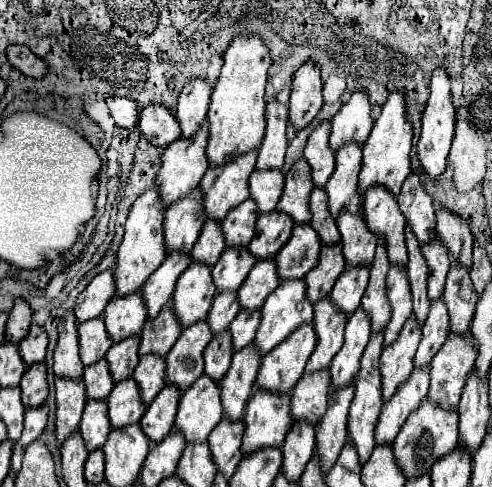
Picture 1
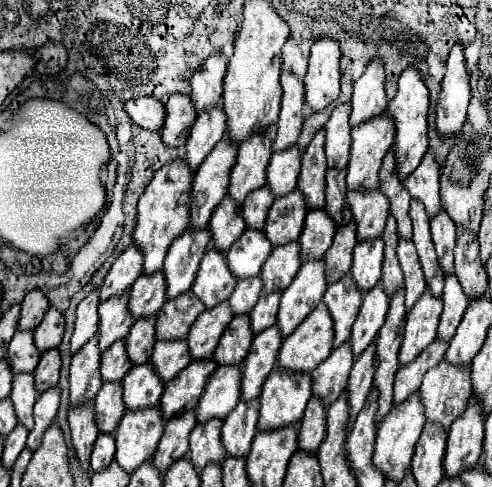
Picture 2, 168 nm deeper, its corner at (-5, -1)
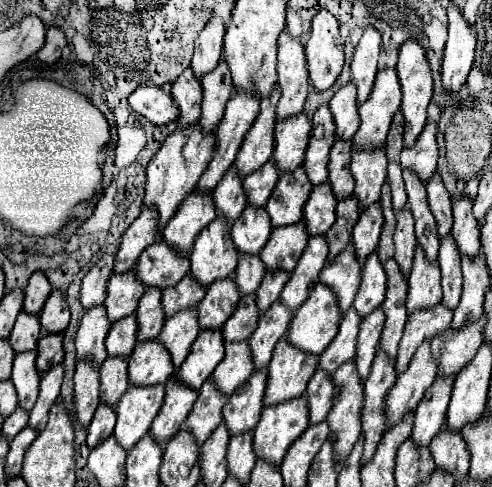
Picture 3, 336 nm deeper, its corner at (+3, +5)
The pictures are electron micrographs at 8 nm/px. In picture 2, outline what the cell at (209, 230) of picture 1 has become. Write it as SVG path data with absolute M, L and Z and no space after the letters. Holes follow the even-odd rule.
M228 196L216 206L212 218L210 218L210 230L212 230L212 246L226 252L244 232L246 222L240 214L240 204L232 202Z

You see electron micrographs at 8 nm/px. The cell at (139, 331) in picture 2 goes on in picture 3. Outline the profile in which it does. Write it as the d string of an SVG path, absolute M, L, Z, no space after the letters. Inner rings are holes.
M144 292L136 308L136 322L138 322L138 342L154 340L164 326L164 310L160 308L160 292Z

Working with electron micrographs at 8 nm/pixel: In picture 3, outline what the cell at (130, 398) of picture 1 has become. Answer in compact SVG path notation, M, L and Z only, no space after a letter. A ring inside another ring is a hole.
M156 340L148 344L136 344L128 358L128 380L134 386L166 384L172 372L172 360L168 360L168 352L164 352Z

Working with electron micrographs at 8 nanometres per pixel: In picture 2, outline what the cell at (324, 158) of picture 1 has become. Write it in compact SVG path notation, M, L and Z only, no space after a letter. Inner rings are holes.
M340 104L334 108L330 120L326 122L326 160L330 168L346 168L350 154L350 126L348 114L352 112L350 104Z

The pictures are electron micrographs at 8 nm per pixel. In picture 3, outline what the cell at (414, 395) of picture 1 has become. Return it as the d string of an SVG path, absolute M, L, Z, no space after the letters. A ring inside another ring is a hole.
M438 304L436 308L428 308L428 312L416 312L416 316L412 316L412 320L406 322L404 336L398 346L396 374L402 374L408 368L414 352L424 340L430 340L446 332L450 328L450 322L452 322L452 312L448 312L442 304Z

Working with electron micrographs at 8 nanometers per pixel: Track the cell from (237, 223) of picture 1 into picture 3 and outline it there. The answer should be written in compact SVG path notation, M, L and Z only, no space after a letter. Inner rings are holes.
M272 160L266 162L264 168L256 170L254 174L248 174L242 182L248 204L262 208L266 204L272 188L276 186L276 180L278 180L278 172L276 172L276 168L272 168Z

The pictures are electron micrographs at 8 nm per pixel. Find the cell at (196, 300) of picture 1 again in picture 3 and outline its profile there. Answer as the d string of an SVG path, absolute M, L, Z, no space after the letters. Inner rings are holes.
M216 218L196 238L190 252L190 276L204 288L228 278L238 264L238 252L230 240L230 224Z

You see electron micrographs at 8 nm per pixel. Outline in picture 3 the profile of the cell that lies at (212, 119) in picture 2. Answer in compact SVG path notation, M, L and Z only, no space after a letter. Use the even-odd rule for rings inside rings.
M224 60L200 80L202 84L202 114L200 114L200 128L204 134L212 132L224 114L224 106L230 100L232 84L228 84L228 68L224 68Z

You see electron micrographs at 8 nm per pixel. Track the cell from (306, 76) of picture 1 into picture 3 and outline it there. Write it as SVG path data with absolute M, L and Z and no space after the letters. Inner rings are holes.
M320 10L310 28L310 40L306 44L306 62L312 88L316 92L328 90L340 76L344 64L344 50L338 34L338 20L328 12Z

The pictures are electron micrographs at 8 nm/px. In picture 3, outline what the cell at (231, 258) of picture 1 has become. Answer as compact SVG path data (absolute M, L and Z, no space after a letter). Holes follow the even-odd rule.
M246 206L240 220L232 224L232 242L240 254L258 254L268 242L272 226L264 208Z

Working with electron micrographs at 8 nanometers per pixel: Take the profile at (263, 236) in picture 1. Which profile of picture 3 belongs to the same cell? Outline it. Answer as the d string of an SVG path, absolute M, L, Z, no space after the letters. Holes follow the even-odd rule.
M298 168L296 172L288 172L288 176L280 176L274 192L270 194L264 206L270 216L272 228L300 222L310 190L312 184L304 176L304 168Z

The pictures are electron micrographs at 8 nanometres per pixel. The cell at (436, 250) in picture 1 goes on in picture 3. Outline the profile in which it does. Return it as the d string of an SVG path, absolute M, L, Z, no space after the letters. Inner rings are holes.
M432 176L432 180L426 184L428 190L428 204L436 218L436 230L438 238L442 240L452 226L452 198L448 196L444 184L440 184L440 176Z

